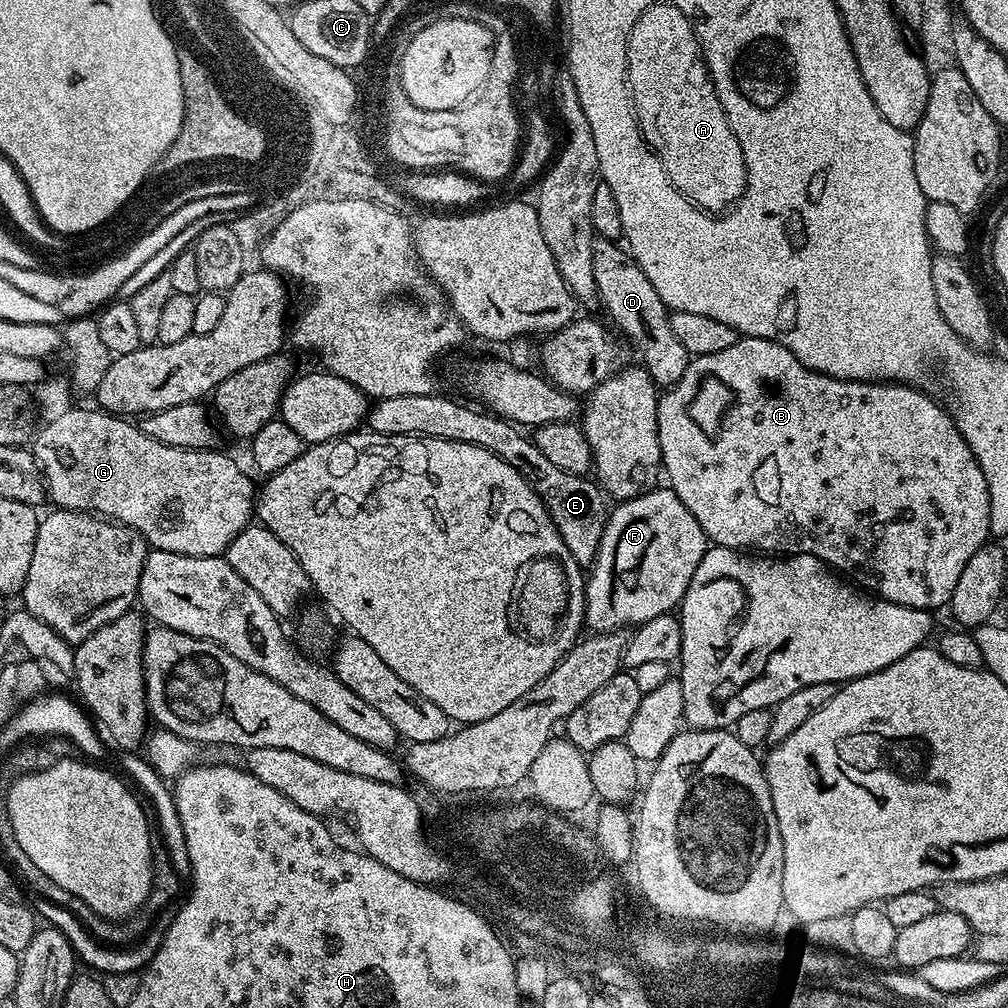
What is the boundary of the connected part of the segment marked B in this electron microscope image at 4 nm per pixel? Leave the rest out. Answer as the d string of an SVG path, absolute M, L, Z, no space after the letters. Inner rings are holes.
M740 336L734 342L734 346L726 346L726 350L718 350L718 354L702 354L701 356L691 357L686 366L686 374L682 374L682 378L678 378L678 382L667 389L667 391L657 399L656 417L658 418L658 442L660 443L662 472L666 480L668 476L669 481L667 480L667 483L670 485L672 492L678 494L678 498L682 498L682 506L686 506L686 510L690 510L690 514L694 514L694 518L698 518L698 526L702 526L702 530L707 534L709 541L711 541L713 545L735 548L737 550L751 550L756 554L817 556L819 560L828 565L829 568L847 577L853 585L859 586L869 593L875 594L879 599L889 600L898 606L937 610L936 608L942 607L943 604L945 607L945 605L951 601L952 595L954 594L954 586L958 586L958 577L962 575L962 569L966 567L966 562L970 562L970 558L974 558L974 554L977 550L989 543L990 533L992 531L992 527L990 526L990 494L986 486L986 478L982 474L982 466L978 466L976 455L970 450L970 446L964 441L960 431L956 429L956 424L951 418L949 409L945 407L945 405L943 408L938 401L931 400L926 393L920 391L924 390L916 386L909 386L899 382L839 380L833 376L827 376L826 374L815 372L806 366L802 366L802 362L798 362L794 358L794 354L790 354L790 350L786 350L786 346L782 346L777 340L754 338L753 336Z

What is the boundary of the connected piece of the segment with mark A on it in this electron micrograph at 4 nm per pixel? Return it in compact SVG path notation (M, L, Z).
M654 2L632 27L628 39L628 91L640 132L662 162L672 185L709 214L729 211L748 185L742 146L732 133L729 113L720 104L695 27L680 8Z

